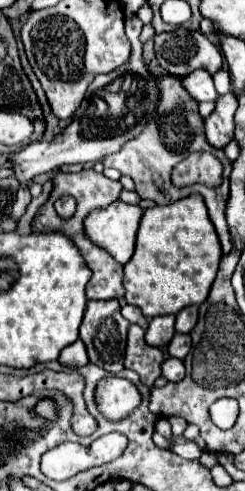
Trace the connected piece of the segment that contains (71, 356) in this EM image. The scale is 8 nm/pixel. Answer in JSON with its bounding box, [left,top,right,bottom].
[58,339,88,367]

